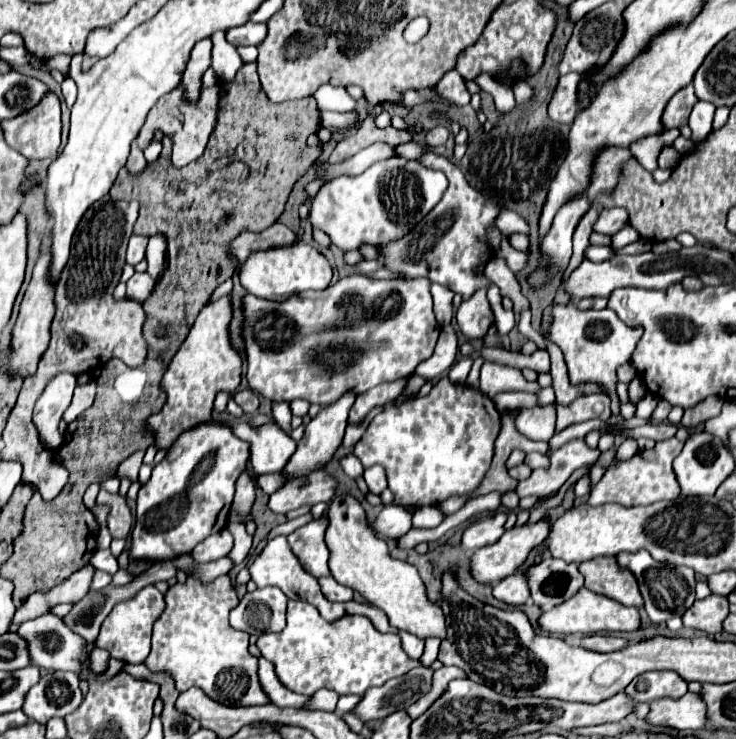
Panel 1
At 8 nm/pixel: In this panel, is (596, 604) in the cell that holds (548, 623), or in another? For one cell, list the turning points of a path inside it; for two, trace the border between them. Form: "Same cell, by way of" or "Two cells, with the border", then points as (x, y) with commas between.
Same cell, by way of (572, 612)

